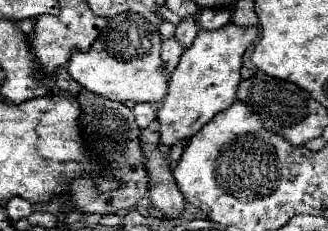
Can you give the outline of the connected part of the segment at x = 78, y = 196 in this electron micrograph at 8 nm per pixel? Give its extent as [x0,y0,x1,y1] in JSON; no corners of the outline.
[55,68,149,214]

